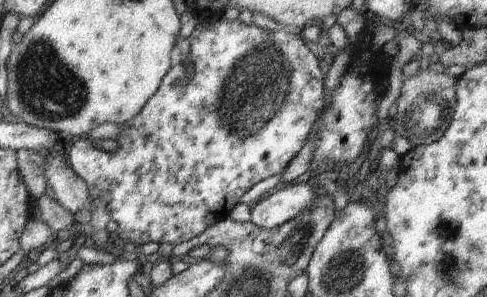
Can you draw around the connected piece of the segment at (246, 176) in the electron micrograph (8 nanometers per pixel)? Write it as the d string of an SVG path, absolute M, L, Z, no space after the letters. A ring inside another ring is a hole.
M215 20L209 27L199 24L191 33L188 43L185 46L185 61L180 65L171 67L163 77L159 90L145 103L141 112L131 121L123 123L121 133L117 137L117 149L111 152L99 150L88 137L82 137L77 141L66 156L68 165L73 172L85 181L88 187L89 199L92 204L97 197L105 203L109 211L109 217L118 225L116 235L121 240L135 247L141 247L146 243L157 244L168 243L177 246L178 244L190 241L198 237L215 225L217 221L229 218L231 210L239 203L239 199L257 183L277 174L283 174L291 159L303 149L313 125L320 119L325 105L324 75L321 72L317 57L308 49L303 39L294 33L271 31L261 29L256 25L246 25L240 20L227 21ZM187 67L193 67L195 73L189 77Z

